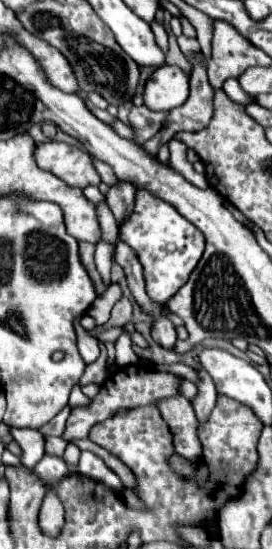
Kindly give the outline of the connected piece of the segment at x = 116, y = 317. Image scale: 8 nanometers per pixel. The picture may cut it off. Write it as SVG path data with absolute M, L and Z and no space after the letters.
M123 298L123 300L119 300L119 302L117 302L113 307L109 322L107 322L107 324L103 324L103 326L93 328L93 330L91 330L91 332L87 332L87 334L89 334L89 336L93 336L93 338L97 338L101 332L105 332L105 330L109 330L109 328L113 328L113 326L123 328L123 326L131 320L131 316L133 316L133 306L131 306L131 302L129 302L127 298Z

